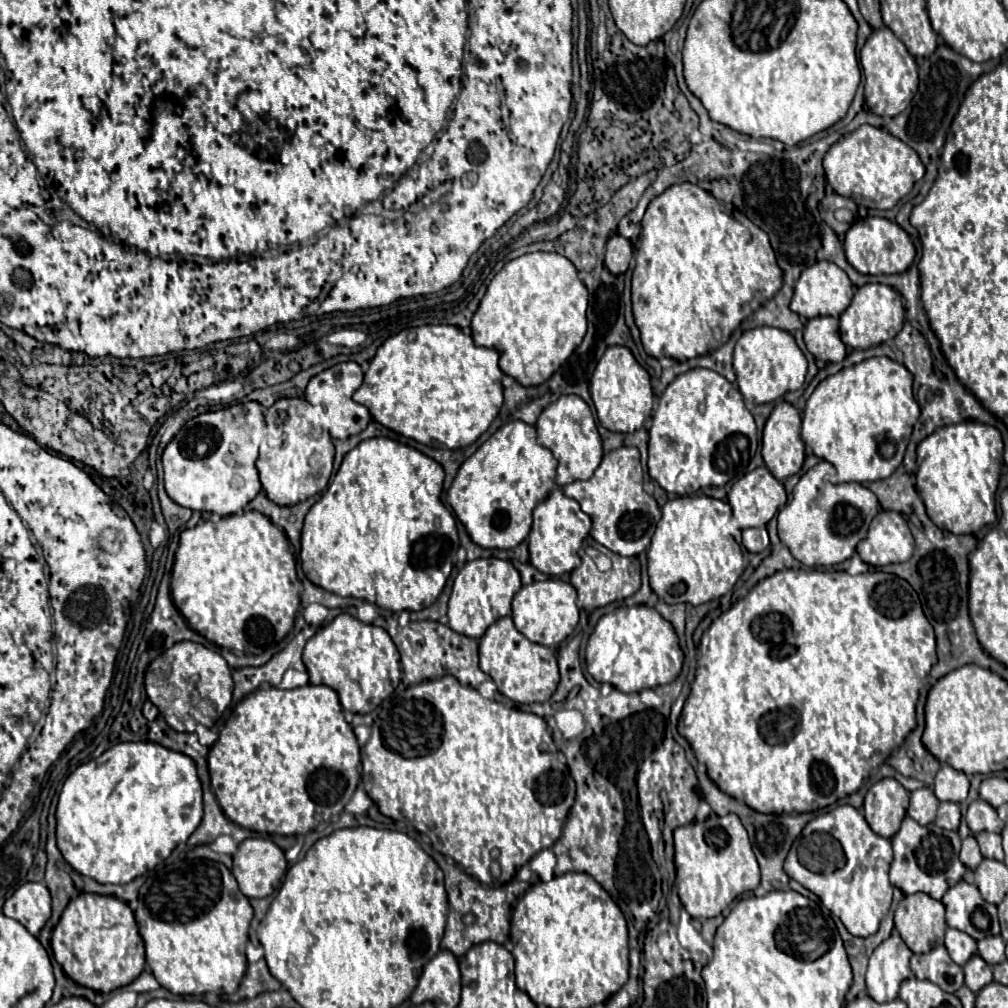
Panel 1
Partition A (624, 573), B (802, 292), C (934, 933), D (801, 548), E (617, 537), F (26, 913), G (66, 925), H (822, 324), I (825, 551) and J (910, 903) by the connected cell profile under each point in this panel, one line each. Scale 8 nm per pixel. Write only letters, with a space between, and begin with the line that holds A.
A
B
C J
D I
E
F
G
H

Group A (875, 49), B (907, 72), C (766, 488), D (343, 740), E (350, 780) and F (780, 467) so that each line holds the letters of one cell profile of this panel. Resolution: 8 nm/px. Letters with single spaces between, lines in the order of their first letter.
A B
C
D E
F

